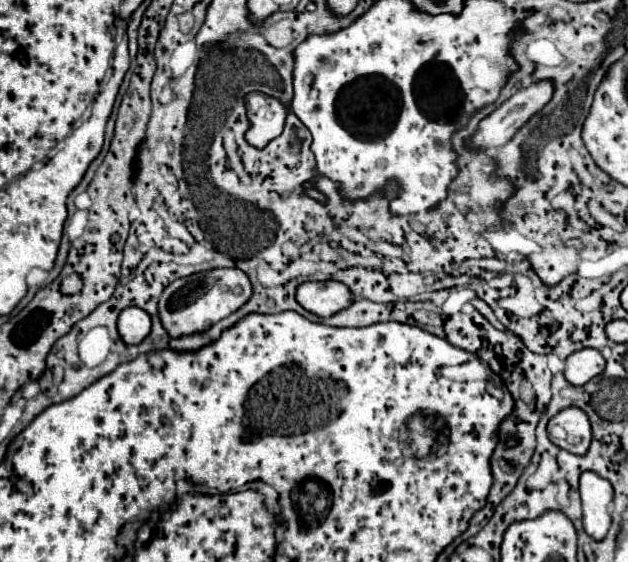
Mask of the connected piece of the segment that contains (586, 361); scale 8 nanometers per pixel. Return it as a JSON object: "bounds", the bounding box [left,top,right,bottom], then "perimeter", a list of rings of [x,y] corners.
{"bounds":[564,349,604,385],"perimeter":[[[580,349],[568,355],[566,367],[564,367],[564,377],[572,385],[584,385],[592,377],[600,375],[604,371],[604,357],[596,349]]]}

